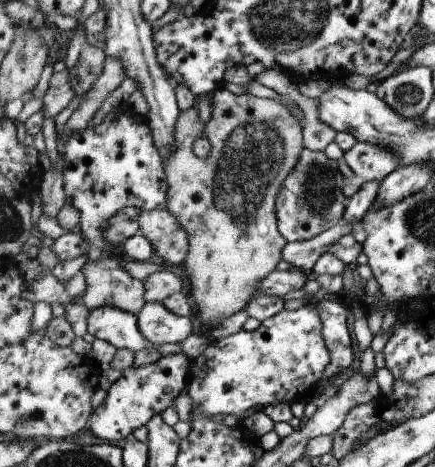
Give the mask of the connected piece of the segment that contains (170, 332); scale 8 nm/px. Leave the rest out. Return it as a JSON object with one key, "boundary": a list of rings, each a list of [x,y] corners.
{"boundary":[[[147,303],[137,315],[142,335],[156,346],[182,343],[194,333],[194,323],[172,313],[163,303]]]}

